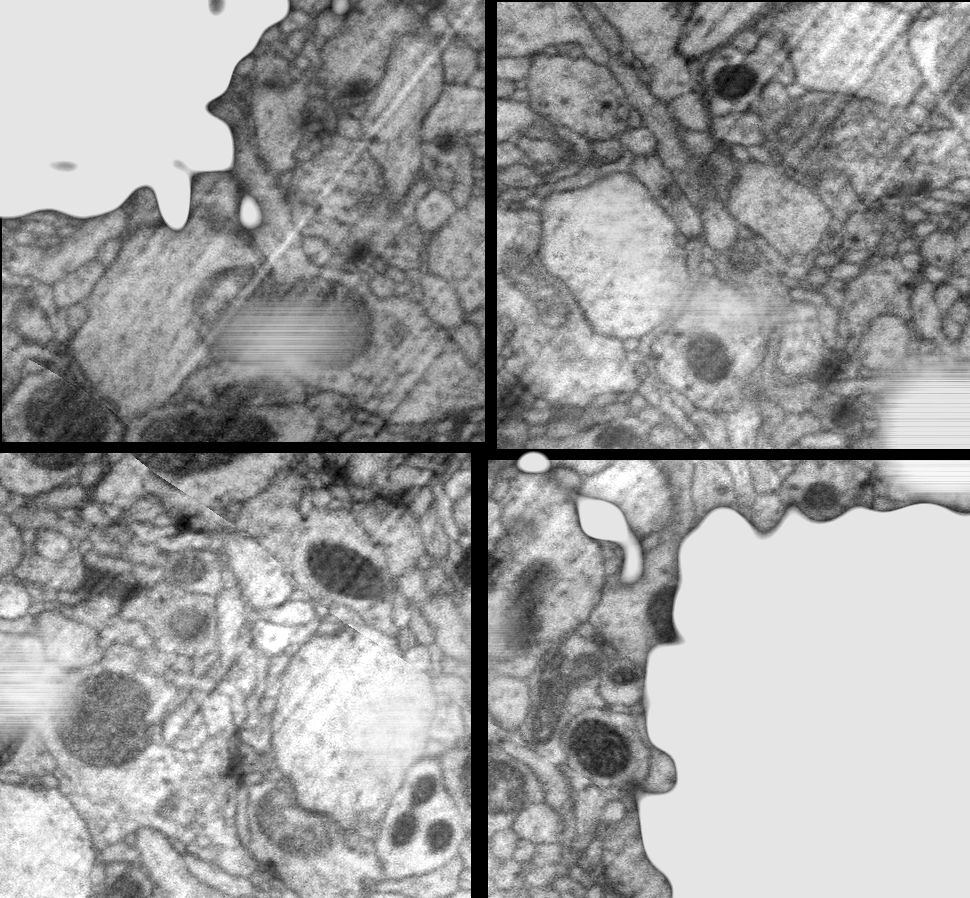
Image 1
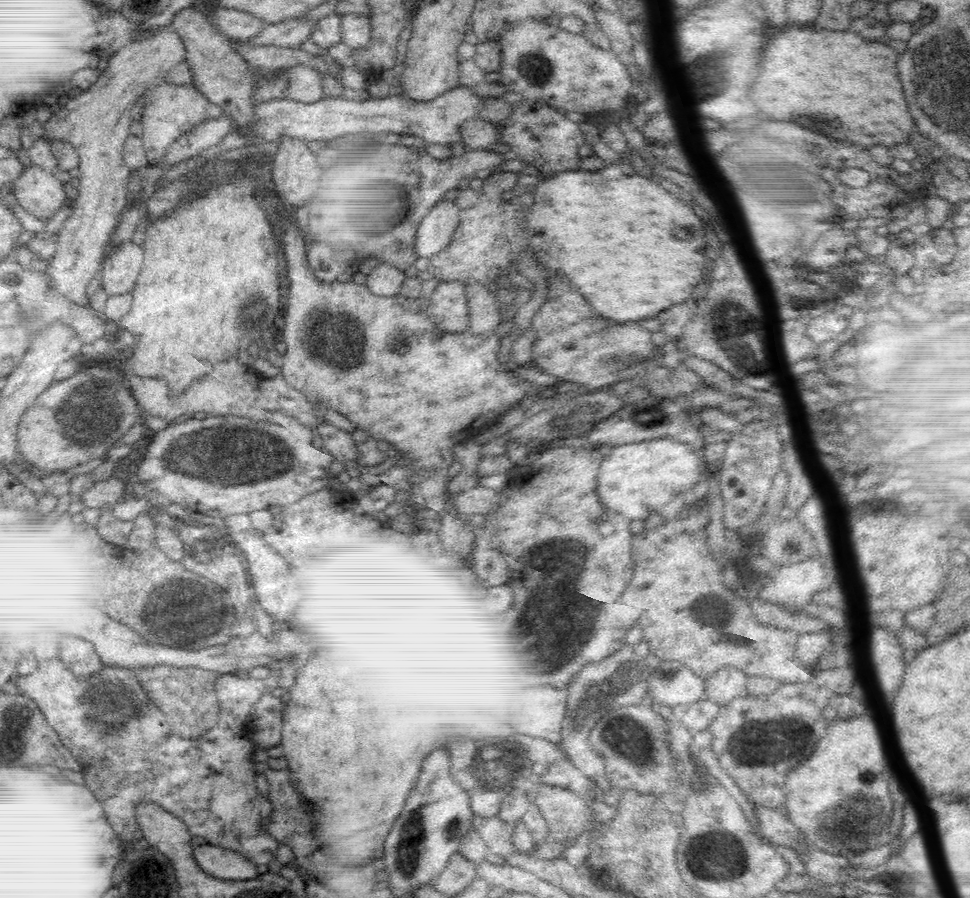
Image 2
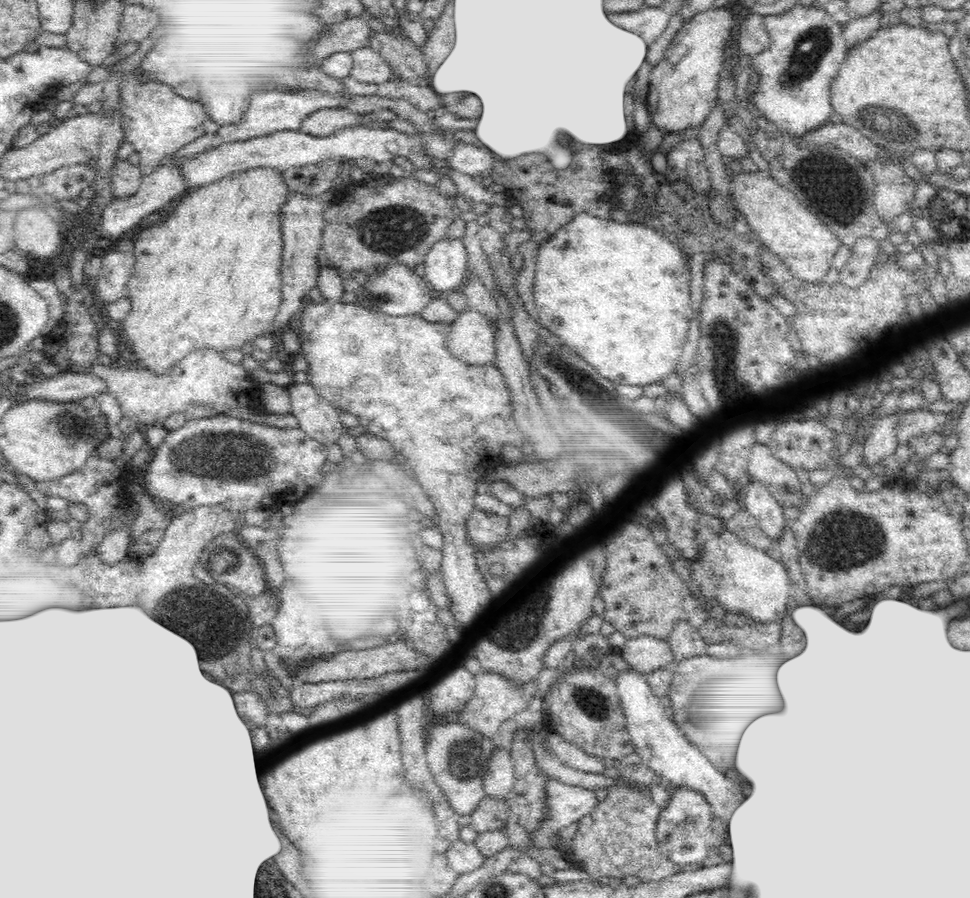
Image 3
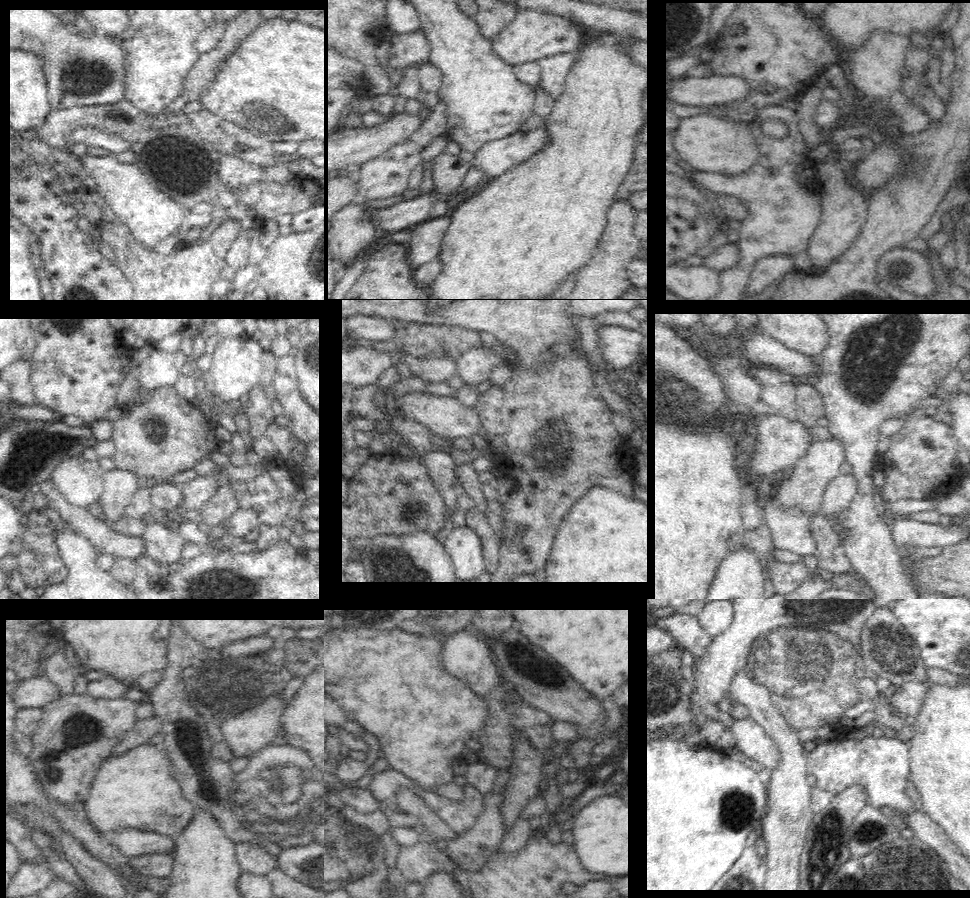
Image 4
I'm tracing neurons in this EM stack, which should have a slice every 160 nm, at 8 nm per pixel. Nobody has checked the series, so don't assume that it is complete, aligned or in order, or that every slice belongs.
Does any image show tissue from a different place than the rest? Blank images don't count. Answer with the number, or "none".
none

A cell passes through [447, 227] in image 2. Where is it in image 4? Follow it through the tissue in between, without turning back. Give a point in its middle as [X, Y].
[465, 549]

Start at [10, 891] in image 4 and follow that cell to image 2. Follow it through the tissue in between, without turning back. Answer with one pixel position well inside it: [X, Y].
[723, 858]

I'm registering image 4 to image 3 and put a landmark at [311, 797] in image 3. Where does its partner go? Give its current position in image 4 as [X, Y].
[963, 780]

